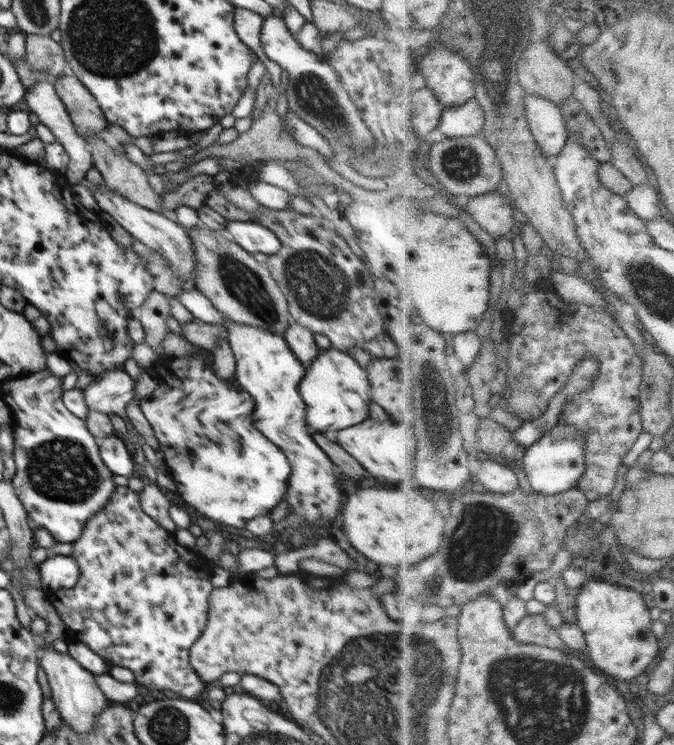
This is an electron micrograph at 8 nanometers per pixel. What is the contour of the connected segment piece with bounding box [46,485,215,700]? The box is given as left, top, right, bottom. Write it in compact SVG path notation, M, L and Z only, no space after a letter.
M116 486L115 491L111 492L109 501L95 515L92 515L83 526L80 538L75 540L72 545L71 557L76 561L77 567L80 569L80 578L76 584L69 589L50 590L47 593L48 600L52 603L60 619L64 621L67 630L77 635L80 634L78 640L84 645L88 644L90 650L96 652L109 662L112 666L120 666L130 670L134 674L136 683L146 686L148 689L154 690L172 690L184 698L194 700L200 696L206 688L206 683L202 681L189 664L189 652L194 642L201 636L206 628L207 618L209 614L209 597L215 586L211 583L211 573L213 562L205 559L199 551L194 551L183 547L176 541L173 533L162 528L155 520L152 520L142 509L139 501L139 493L133 491L127 486Z

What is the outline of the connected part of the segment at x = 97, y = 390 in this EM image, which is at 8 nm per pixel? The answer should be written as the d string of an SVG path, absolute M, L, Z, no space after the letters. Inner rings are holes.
M106 369L102 374L94 376L90 384L83 389L88 409L102 414L117 414L126 419L126 406L134 399L135 382L122 369Z

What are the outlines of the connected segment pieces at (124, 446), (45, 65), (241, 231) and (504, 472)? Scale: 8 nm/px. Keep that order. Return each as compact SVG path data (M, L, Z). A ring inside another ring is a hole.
M114 435L98 443L100 456L109 471L114 475L130 477L134 470L134 460L128 443Z
M25 34L24 59L34 71L42 71L50 76L61 76L67 60L61 43L51 37L38 34Z
M230 220L225 233L250 254L261 252L276 255L281 247L280 239L275 232L252 220L242 222Z
M493 457L482 463L482 467L476 478L482 482L488 490L498 493L510 493L520 488L520 480L516 470L511 466L494 461Z

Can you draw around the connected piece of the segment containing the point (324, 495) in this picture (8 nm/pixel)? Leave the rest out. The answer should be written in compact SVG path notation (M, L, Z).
M227 319L227 340L231 351L235 356L235 380L252 396L255 403L255 410L252 413L253 427L257 428L270 442L273 442L284 453L291 466L291 473L288 477L288 488L285 501L289 506L290 513L296 514L301 522L299 527L309 530L312 526L317 527L334 520L342 502L340 490L336 483L338 471L335 464L328 458L328 455L319 447L313 439L310 427L305 421L306 404L299 393L299 384L304 378L306 366L304 366L291 351L284 337L280 337L273 332L266 332L255 326L248 326L233 322Z

